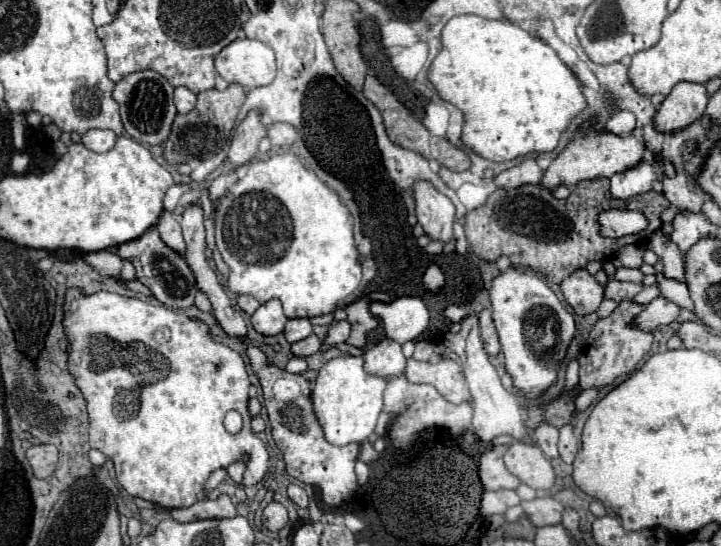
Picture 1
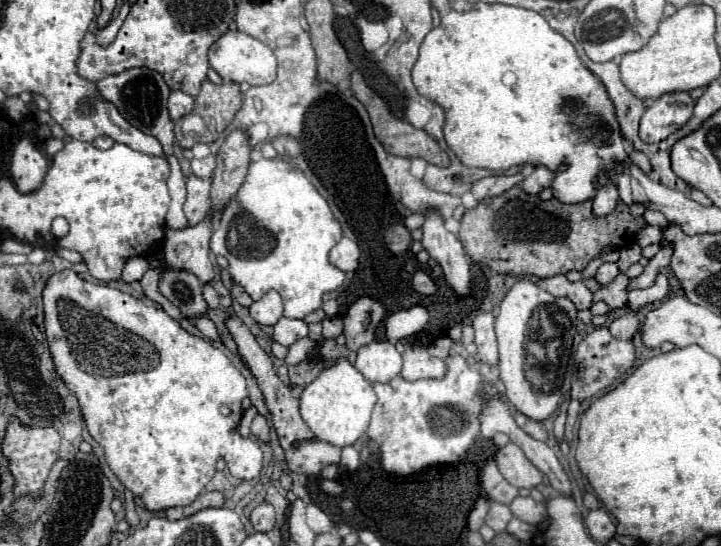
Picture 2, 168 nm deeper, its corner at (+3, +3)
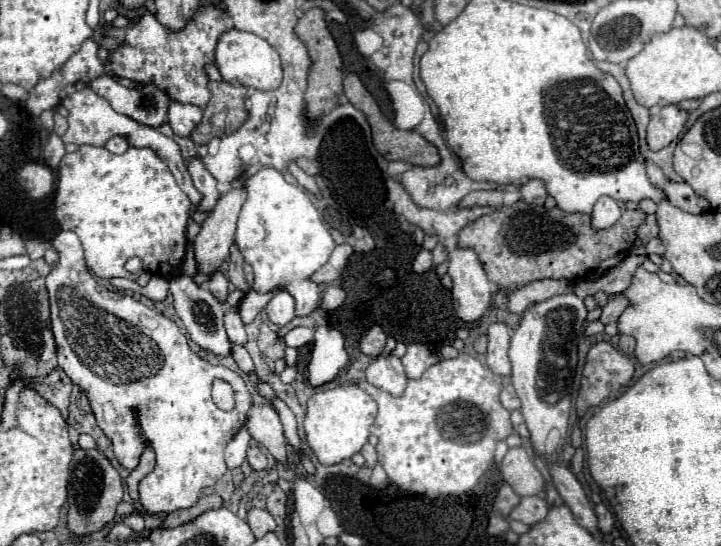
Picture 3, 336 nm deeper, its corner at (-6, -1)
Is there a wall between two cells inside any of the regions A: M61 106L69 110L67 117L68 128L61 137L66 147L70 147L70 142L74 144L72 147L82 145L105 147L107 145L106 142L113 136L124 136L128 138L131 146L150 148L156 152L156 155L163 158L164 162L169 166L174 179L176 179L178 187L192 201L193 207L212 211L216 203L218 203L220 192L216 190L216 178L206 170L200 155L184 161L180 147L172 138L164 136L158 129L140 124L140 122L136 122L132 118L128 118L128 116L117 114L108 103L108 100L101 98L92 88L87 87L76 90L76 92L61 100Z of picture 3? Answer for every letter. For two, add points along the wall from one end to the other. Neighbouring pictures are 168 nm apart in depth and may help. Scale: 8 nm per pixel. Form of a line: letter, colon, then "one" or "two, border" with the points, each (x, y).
A: two, border (185, 161), (191, 182), (202, 195), (197, 207)

